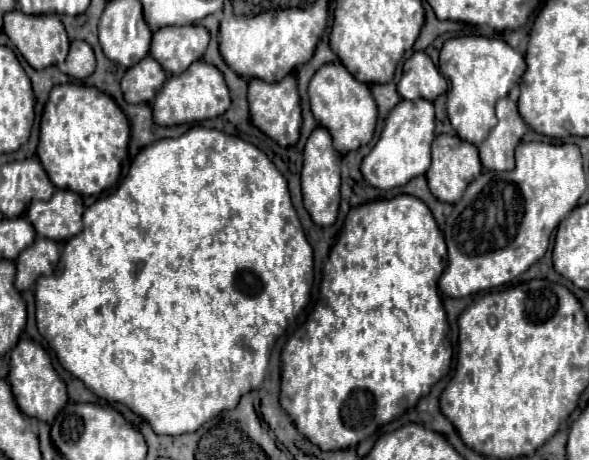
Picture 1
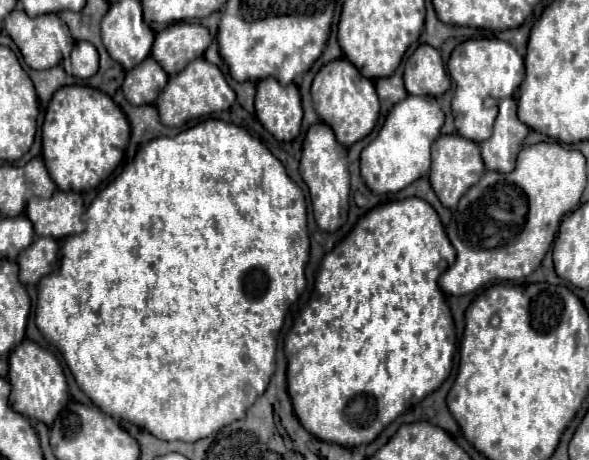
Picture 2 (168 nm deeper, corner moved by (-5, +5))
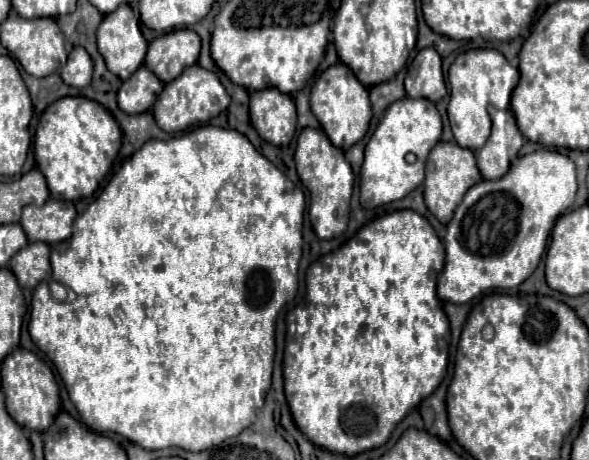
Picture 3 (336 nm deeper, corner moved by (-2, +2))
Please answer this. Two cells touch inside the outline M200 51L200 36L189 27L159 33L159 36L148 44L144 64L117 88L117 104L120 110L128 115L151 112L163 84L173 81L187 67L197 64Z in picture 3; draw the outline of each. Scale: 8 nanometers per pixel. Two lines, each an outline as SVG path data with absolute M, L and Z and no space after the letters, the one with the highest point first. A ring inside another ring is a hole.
M189 27L178 28L159 33L148 44L143 65L165 84L176 79L187 67L197 64L200 51L199 34Z
M142 64L117 88L117 104L128 115L151 112L162 89L162 81Z

